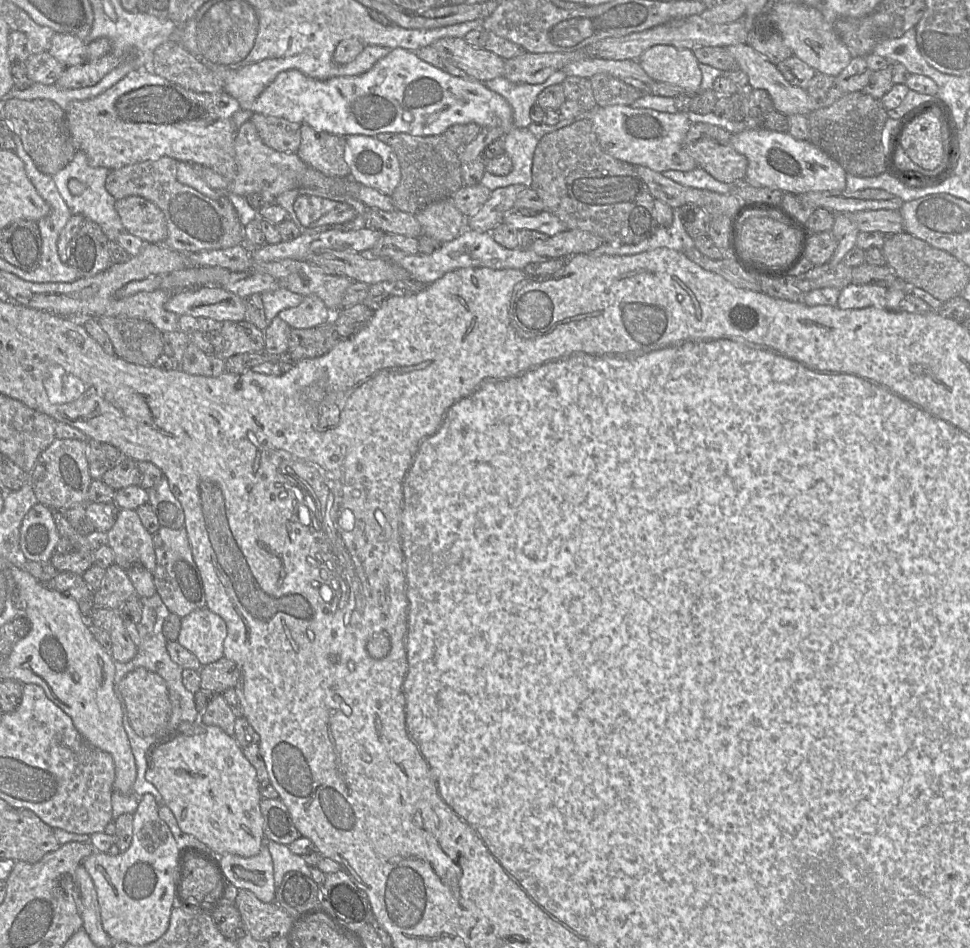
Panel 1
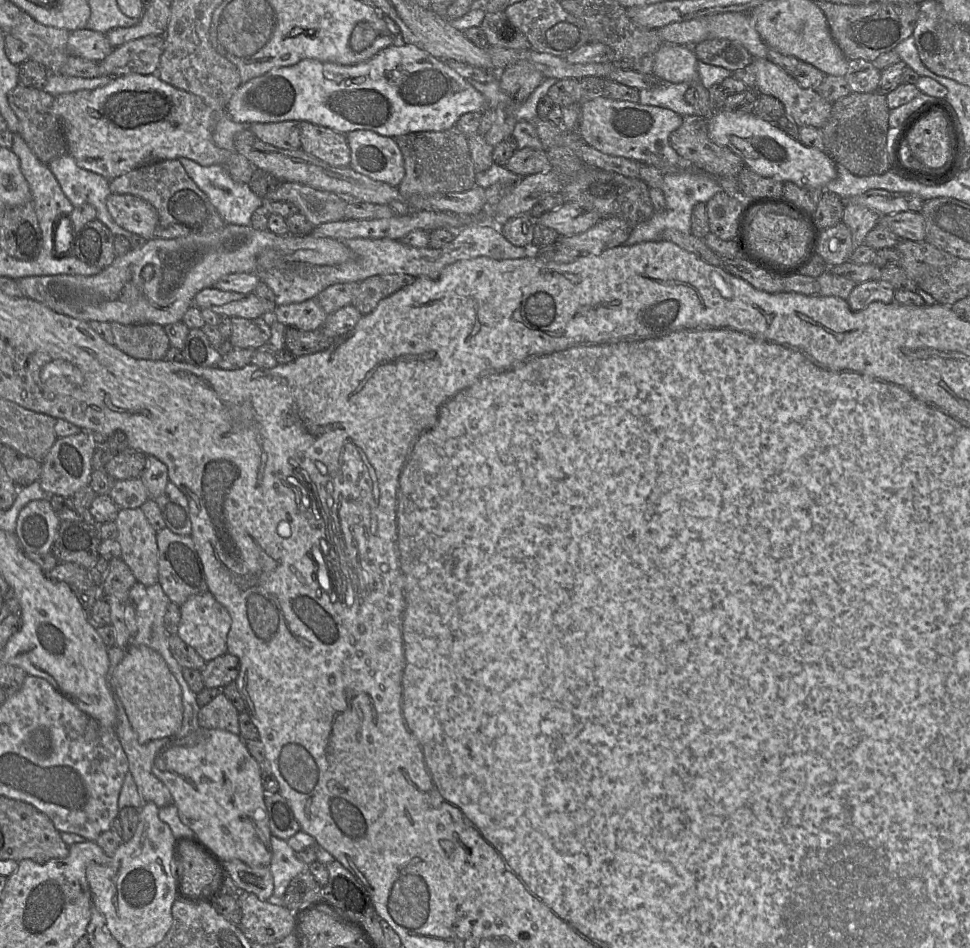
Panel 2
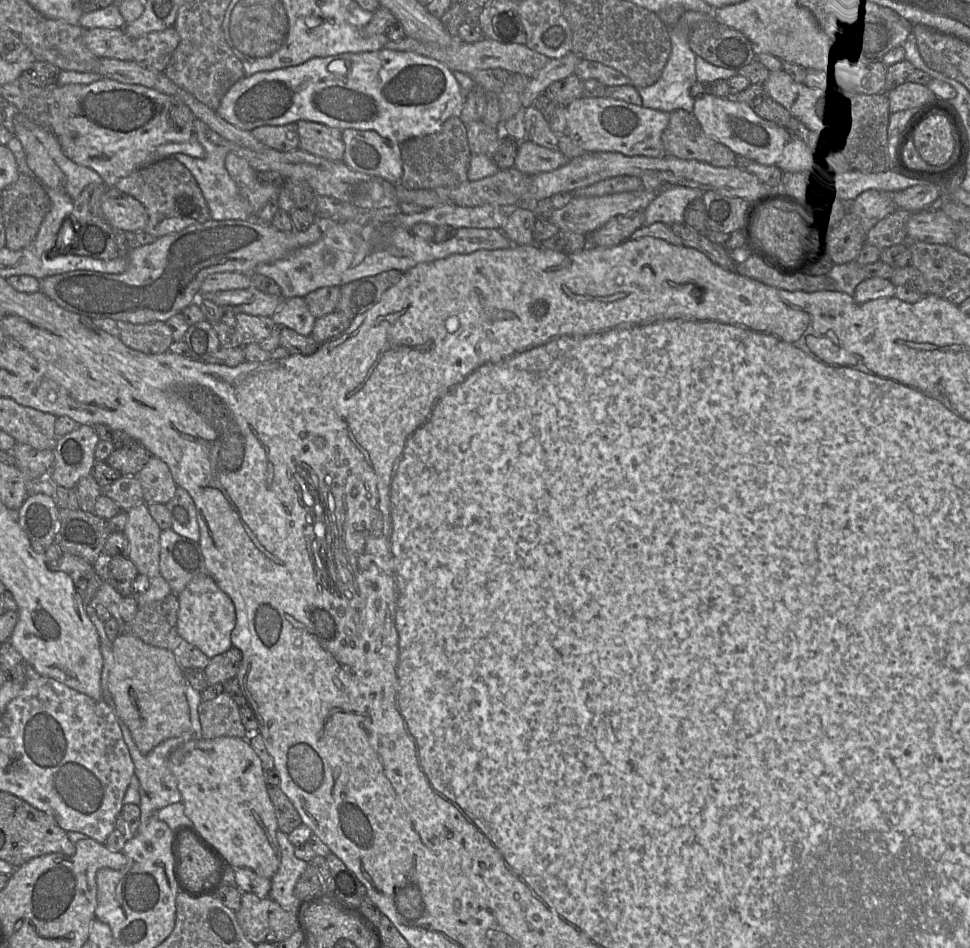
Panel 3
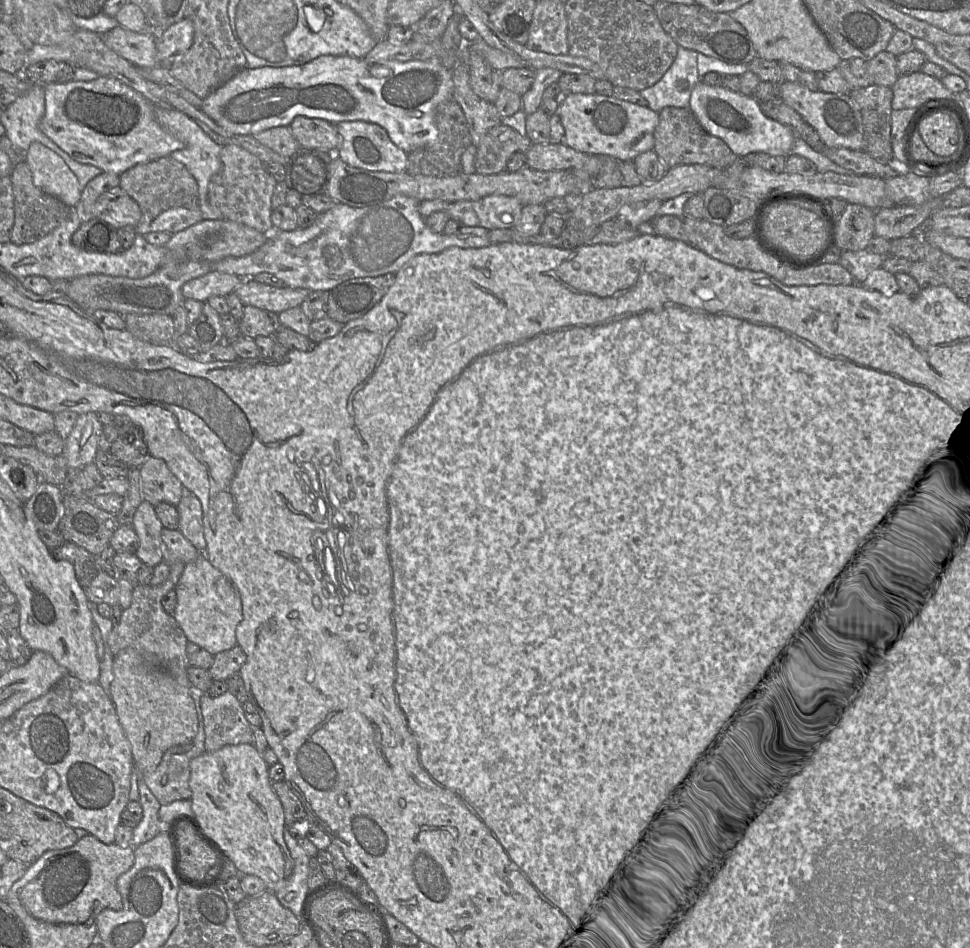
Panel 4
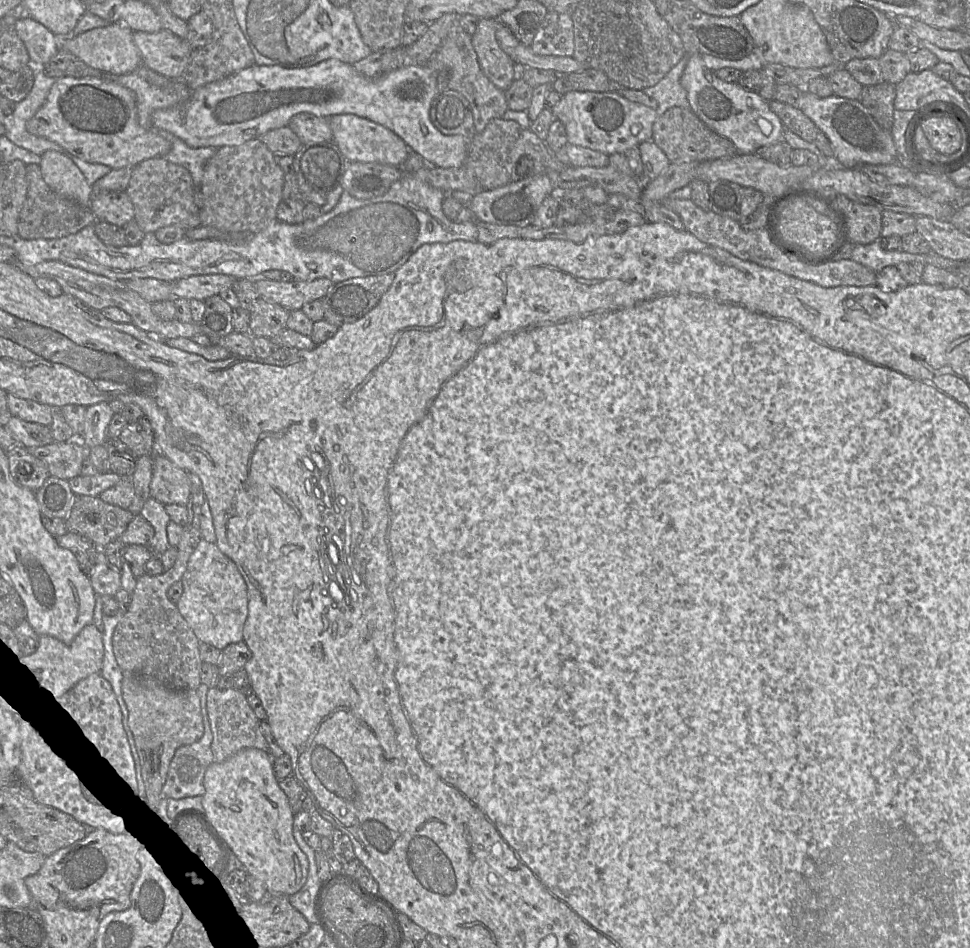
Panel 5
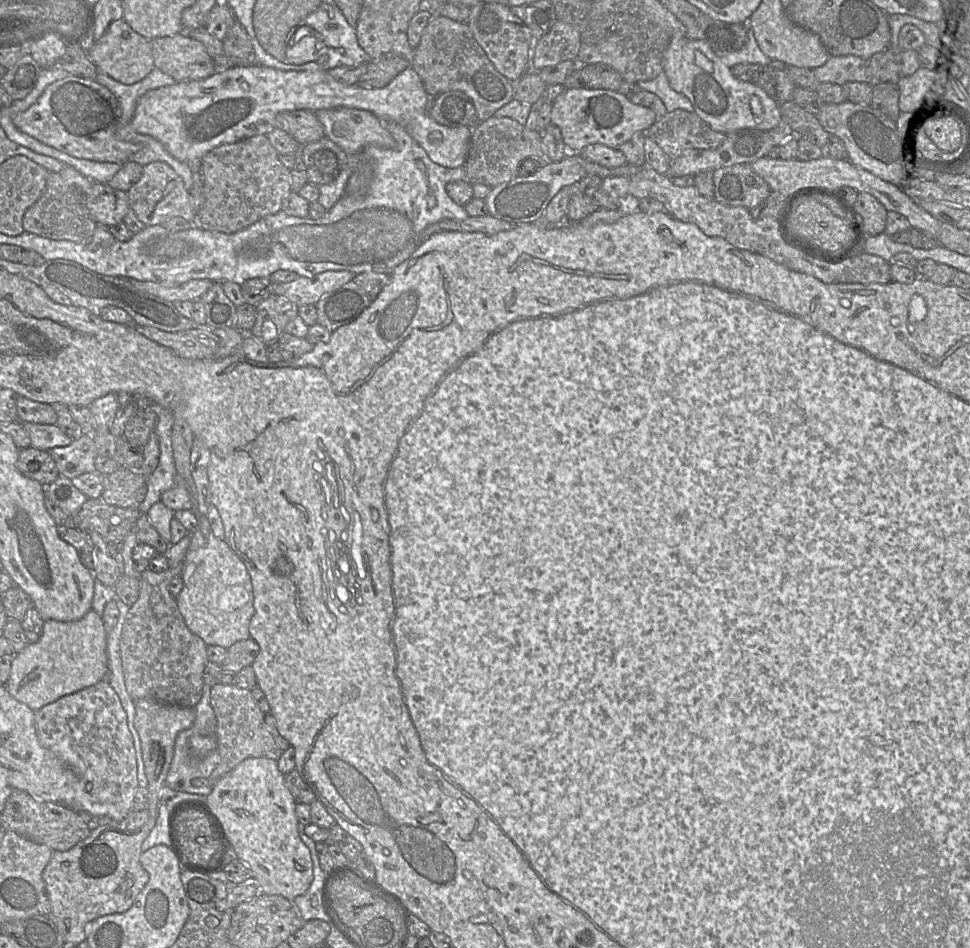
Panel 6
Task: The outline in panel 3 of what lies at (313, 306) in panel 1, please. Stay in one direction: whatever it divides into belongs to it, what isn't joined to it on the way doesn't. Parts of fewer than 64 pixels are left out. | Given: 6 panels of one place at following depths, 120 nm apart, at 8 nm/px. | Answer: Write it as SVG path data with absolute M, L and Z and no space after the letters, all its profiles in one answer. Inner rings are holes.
M302 297L284 300L271 318L277 327L287 327L303 336L311 335L316 321Z

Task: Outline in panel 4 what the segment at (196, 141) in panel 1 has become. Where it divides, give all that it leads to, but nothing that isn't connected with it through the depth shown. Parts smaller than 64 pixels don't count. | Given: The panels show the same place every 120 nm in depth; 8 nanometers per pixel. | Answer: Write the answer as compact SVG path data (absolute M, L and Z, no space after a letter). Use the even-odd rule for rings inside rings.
M100 76L99 78L91 81L72 80L64 83L51 83L46 85L45 112L40 122L40 129L46 136L48 136L54 143L56 143L62 150L64 150L76 161L83 164L91 164L102 169L104 172L114 172L118 175L121 175L124 171L127 171L129 168L137 164L168 156L173 151L180 150L185 147L183 142L176 139L160 126L155 118L154 105L149 100L122 81L110 76Z

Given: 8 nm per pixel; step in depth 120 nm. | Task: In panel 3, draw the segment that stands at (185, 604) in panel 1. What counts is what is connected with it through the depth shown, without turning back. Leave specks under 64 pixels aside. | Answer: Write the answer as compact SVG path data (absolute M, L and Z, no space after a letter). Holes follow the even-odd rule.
M171 528L160 533L160 574L171 588L171 593L178 596L196 577L207 573L199 542L181 536Z

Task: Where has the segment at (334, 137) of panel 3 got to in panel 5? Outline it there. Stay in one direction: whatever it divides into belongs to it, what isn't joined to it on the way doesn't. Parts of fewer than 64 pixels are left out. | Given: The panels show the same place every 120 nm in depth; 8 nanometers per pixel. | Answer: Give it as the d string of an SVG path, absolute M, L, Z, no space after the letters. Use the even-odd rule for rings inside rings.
M299 113L290 119L287 126L297 135L302 145L317 145L333 139L328 119L311 113Z

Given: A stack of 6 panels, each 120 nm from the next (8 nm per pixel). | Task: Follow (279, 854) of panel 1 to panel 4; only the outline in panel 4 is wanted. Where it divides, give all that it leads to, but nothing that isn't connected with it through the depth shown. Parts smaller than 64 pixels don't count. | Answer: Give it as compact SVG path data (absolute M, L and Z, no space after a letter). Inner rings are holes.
M288 827L284 828L283 837L294 861L294 871L289 883L275 892L280 903L300 919L300 910L308 887L308 864L310 857L298 844Z

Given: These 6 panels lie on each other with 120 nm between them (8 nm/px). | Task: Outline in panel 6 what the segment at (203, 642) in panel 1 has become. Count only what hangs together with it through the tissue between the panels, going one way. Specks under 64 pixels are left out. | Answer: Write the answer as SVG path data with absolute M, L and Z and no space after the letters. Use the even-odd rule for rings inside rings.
M198 515L197 520L198 525L191 533L191 542L183 562L183 588L175 598L184 622L193 634L199 636L207 646L215 645L227 649L250 637L249 624L254 614L252 582L244 562L224 539L213 535L207 516Z

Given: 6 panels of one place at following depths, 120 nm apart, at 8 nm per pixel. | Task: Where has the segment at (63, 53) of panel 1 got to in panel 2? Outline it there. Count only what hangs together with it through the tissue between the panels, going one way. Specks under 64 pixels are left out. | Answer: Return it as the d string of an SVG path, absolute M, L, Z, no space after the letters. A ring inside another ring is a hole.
M83 28L70 32L68 49L71 56L100 62L105 59L114 48L110 45L104 33Z

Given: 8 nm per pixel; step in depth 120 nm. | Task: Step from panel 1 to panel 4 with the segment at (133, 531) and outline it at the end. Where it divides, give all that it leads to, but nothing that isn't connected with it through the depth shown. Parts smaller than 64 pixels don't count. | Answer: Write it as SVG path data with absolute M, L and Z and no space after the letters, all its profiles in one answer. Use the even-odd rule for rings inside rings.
M143 500L131 523L139 538L139 547L135 555L144 565L152 568L163 561L161 538L163 525L154 507L150 502Z

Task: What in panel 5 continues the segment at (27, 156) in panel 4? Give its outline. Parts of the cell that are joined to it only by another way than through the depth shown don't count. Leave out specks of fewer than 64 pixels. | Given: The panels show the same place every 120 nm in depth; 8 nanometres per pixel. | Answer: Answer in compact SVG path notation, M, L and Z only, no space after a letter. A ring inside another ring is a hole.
M48 150L41 155L39 167L44 181L52 190L82 205L90 204L92 185L69 158Z

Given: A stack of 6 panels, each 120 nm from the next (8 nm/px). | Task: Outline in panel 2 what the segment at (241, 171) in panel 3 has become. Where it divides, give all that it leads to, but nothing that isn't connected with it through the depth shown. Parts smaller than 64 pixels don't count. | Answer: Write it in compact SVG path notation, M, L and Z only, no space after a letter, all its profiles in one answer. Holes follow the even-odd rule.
M281 182L274 192L264 198L264 202L273 201L293 203L313 227L344 220L345 208L348 204L332 193L290 182Z

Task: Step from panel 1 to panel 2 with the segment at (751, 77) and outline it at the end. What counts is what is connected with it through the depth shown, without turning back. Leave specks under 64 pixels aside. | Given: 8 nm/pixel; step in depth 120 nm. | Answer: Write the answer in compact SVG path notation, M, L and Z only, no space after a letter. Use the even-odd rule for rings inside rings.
M754 58L751 62L756 76L755 88L758 93L777 98L784 106L785 115L797 126L821 128L830 116L832 104L822 98L816 90L803 88L794 77L767 58Z

